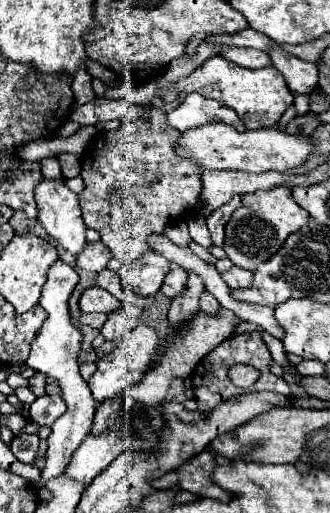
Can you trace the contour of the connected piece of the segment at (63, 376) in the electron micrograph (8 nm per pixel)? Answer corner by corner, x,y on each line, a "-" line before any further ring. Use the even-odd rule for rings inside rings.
60,259
50,265
50,269
46,273
46,283
44,283
42,295
40,295
40,305
48,311
48,319
44,321
36,339
32,341
32,351
28,357
28,365
32,369
40,369
42,373
46,373
48,377
52,377
60,383
62,399
68,407
66,413
60,415
52,425
52,433
48,437
46,463
44,463
44,469
40,471
40,481
34,483
34,487
32,487
32,491
36,495
40,493
40,489
46,485
46,481
50,477
58,477
64,471
70,455
76,451
76,447
82,443
82,439
90,433
92,423
94,423
94,413
96,413
96,403
92,399
92,393
86,385
86,381
78,373
78,351
80,351
82,335
72,325
70,313
68,313
68,297
70,297
72,289
76,287
76,283
78,283
78,275
70,265
66,265

